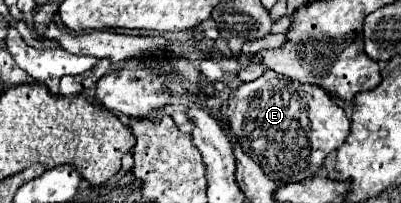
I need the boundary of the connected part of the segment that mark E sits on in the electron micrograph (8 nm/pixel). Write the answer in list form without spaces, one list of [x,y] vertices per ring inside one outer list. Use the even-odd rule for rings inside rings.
[[[265,72],[257,80],[241,84],[237,90],[231,92],[229,96],[229,108],[227,108],[227,118],[229,118],[229,128],[233,130],[237,142],[241,148],[245,148],[245,154],[253,158],[277,184],[287,184],[287,182],[301,182],[313,174],[317,174],[323,166],[325,156],[331,150],[337,150],[347,134],[349,134],[349,118],[343,108],[339,108],[329,94],[323,88],[309,86],[309,84],[299,84],[293,82],[277,72]]]

